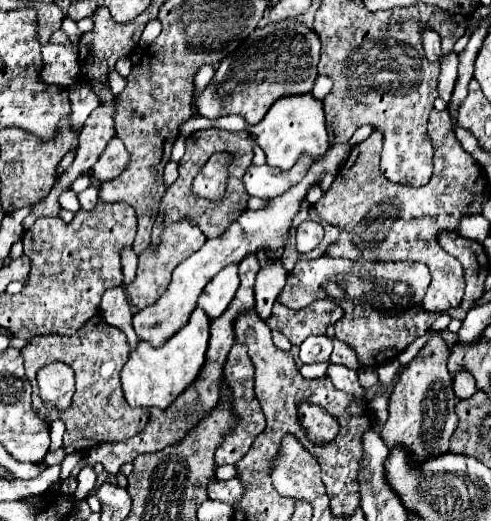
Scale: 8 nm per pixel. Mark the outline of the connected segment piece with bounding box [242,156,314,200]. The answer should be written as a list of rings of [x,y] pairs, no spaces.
[[[302,156],[298,160],[298,164],[292,170],[280,170],[280,168],[270,168],[270,166],[250,166],[248,172],[244,174],[242,182],[246,186],[246,192],[250,196],[258,196],[258,198],[274,198],[284,194],[284,190],[288,190],[292,184],[296,184],[304,172],[310,168],[310,164],[314,162],[314,158],[310,156]]]

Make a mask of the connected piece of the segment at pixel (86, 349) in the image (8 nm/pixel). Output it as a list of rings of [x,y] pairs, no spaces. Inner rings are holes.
[[[98,314],[88,320],[74,336],[38,335],[32,336],[32,344],[22,350],[26,360],[26,376],[33,388],[32,407],[37,416],[46,422],[60,418],[66,424],[64,432],[64,446],[74,446],[76,450],[90,450],[102,442],[120,442],[136,436],[148,422],[146,408],[132,408],[124,400],[120,388],[120,370],[128,360],[130,346],[118,328],[112,328],[104,322]],[[50,362],[64,362],[76,374],[76,392],[72,396],[72,404],[66,410],[43,404],[39,396],[36,372],[50,364]]]

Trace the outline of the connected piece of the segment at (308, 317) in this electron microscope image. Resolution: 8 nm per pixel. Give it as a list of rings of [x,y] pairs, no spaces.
[[[316,300],[308,308],[290,310],[276,302],[272,316],[266,320],[270,330],[282,332],[292,344],[300,346],[308,336],[324,336],[326,328],[340,320],[344,310],[332,300]]]

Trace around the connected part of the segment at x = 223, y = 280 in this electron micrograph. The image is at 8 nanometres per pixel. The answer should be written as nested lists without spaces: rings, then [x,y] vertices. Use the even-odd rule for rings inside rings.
[[[236,264],[226,266],[222,272],[218,272],[216,278],[212,278],[204,286],[204,290],[198,298],[198,306],[204,308],[210,318],[220,316],[232,302],[236,290],[238,290],[238,284],[240,284],[238,266]]]

